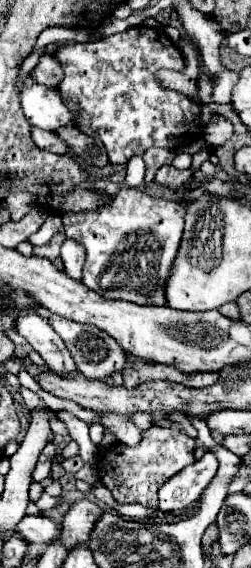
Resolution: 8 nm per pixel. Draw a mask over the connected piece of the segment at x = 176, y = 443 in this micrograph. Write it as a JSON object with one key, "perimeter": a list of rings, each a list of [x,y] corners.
{"perimeter":[[[151,426],[143,432],[143,438],[137,446],[123,446],[115,444],[111,450],[105,448],[97,454],[97,470],[103,486],[107,486],[119,504],[141,504],[147,508],[157,508],[159,498],[157,490],[165,484],[171,476],[179,470],[195,462],[195,440],[189,438],[181,430],[165,428],[165,426]]]}

